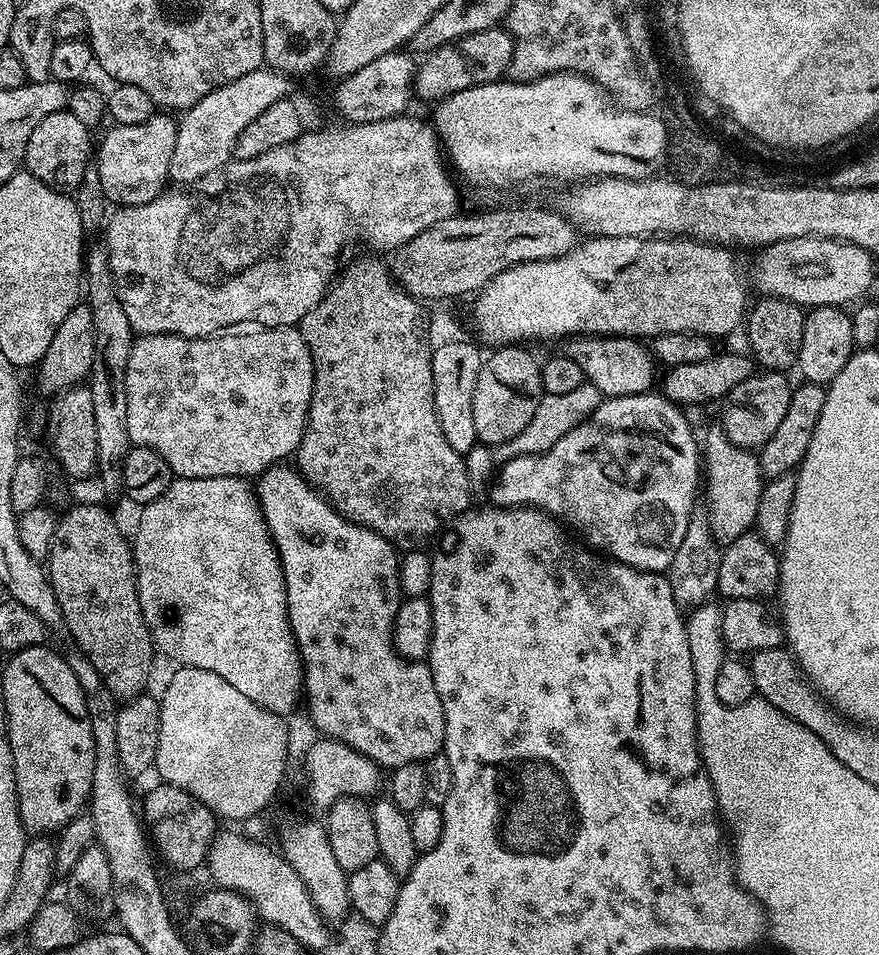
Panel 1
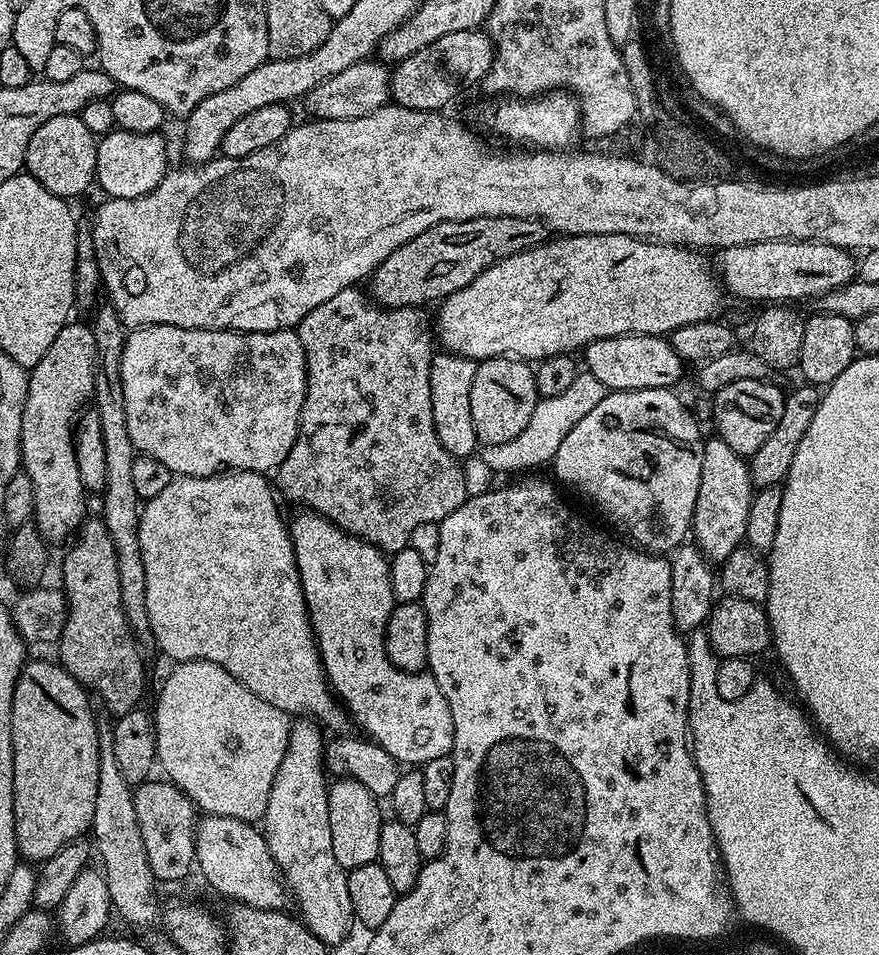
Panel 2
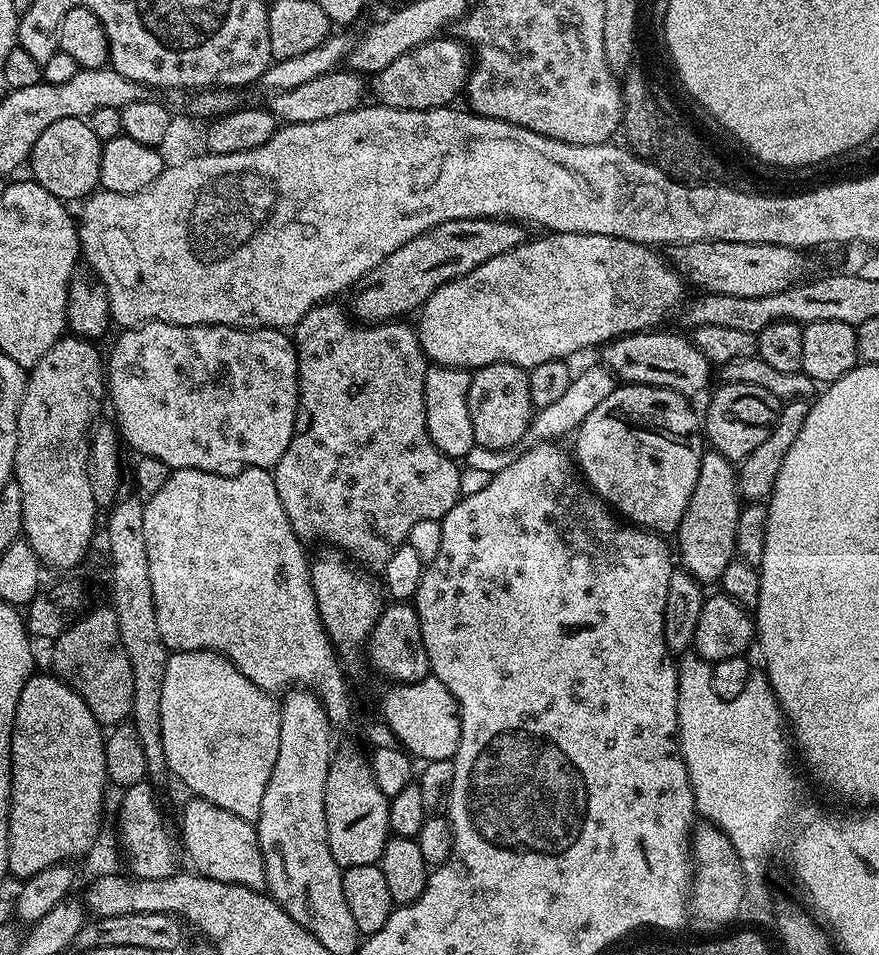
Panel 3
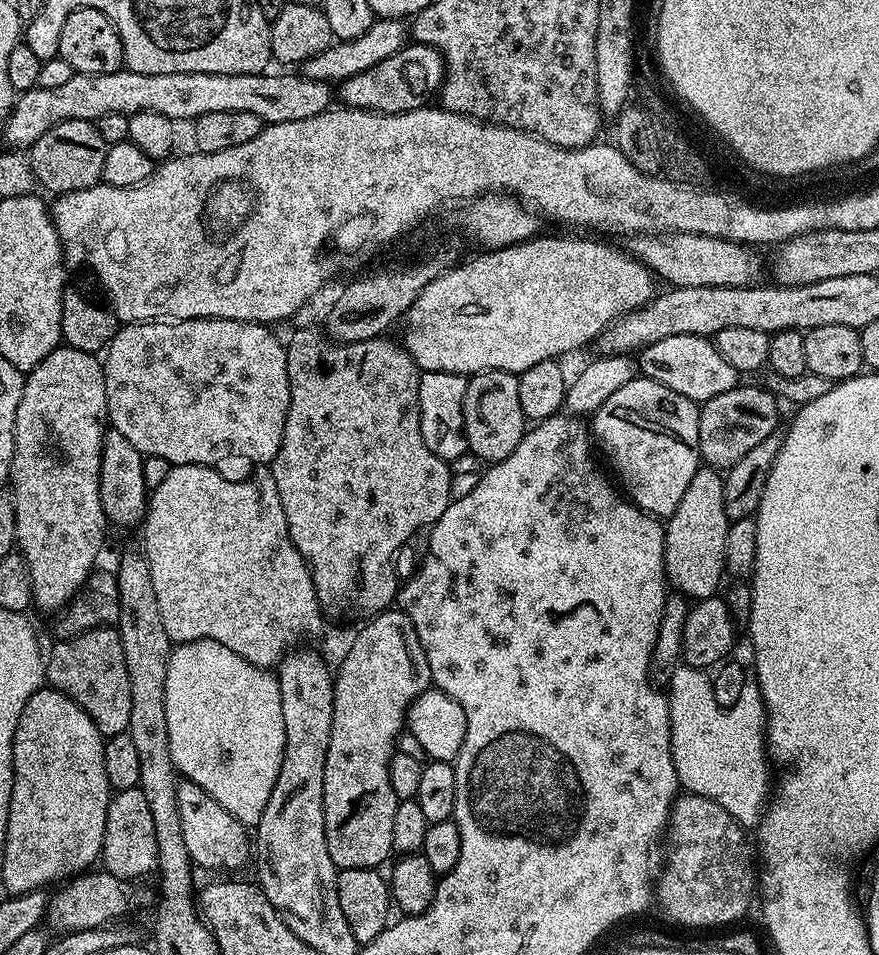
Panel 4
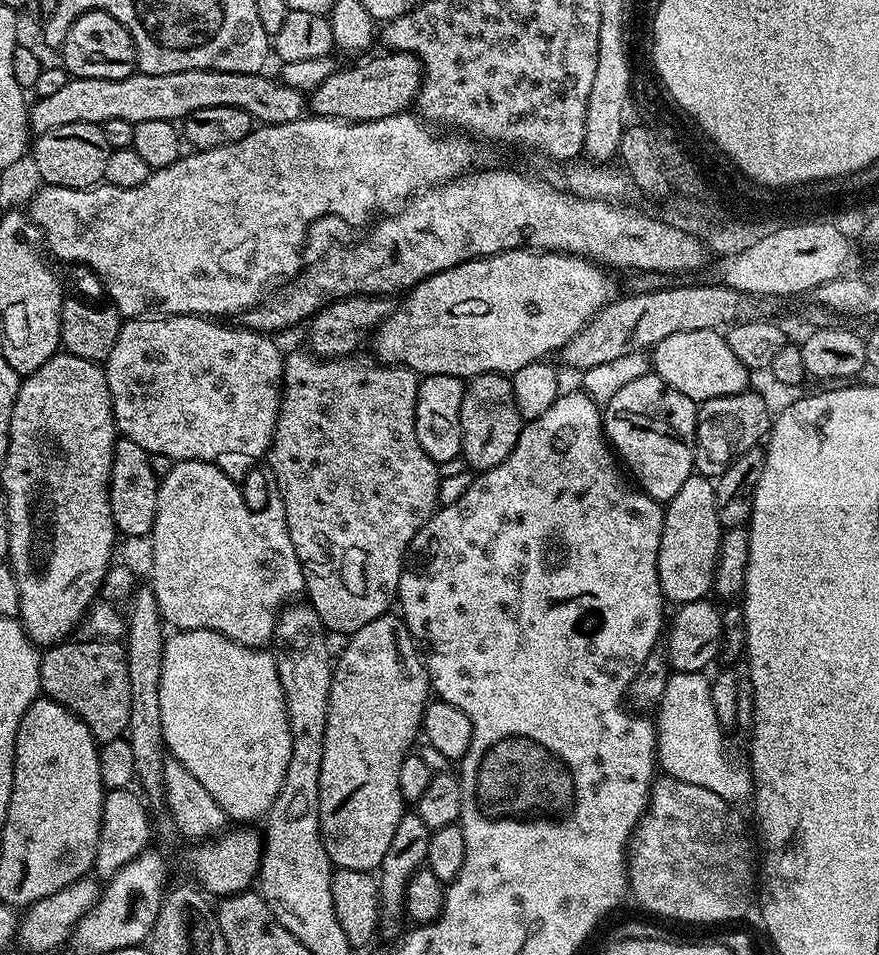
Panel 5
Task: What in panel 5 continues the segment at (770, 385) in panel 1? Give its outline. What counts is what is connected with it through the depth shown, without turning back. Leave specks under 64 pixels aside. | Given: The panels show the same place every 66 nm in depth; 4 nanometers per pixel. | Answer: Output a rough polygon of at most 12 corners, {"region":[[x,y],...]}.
{"region":[[753,390],[696,409],[695,471],[719,478],[770,431]]}

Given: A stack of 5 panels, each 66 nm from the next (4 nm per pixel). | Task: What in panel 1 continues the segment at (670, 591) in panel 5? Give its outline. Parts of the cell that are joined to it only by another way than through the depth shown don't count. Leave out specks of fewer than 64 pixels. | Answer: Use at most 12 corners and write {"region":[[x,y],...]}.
{"region":[[702,436],[702,500],[721,546],[753,531],[766,480],[755,451]]}

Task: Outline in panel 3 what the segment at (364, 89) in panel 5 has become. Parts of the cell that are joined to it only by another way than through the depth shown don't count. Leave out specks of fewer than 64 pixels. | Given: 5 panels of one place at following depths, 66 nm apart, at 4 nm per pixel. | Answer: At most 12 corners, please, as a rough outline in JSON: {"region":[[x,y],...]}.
{"region":[[459,39],[427,40],[370,80],[388,108],[449,107],[470,56]]}

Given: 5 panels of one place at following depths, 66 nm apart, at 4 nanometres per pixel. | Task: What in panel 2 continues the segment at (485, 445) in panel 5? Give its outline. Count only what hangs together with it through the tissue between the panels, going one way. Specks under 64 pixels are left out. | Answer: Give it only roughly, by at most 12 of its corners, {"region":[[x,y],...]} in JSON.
{"region":[[514,356],[479,361],[470,386],[477,445],[526,430],[536,374]]}

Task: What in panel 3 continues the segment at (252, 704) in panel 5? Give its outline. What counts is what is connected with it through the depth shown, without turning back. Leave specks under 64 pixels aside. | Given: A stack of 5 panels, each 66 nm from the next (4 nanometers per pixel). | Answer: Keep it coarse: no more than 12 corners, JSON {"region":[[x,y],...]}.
{"region":[[172,652],[169,773],[243,820],[278,762],[280,704],[217,652]]}

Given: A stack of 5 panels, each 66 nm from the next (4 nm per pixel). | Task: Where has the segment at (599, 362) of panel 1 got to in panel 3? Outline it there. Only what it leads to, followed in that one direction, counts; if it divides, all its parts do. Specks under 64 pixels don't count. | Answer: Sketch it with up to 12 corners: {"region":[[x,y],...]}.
{"region":[[645,330],[603,349],[624,384],[695,397],[713,365],[687,335]]}

